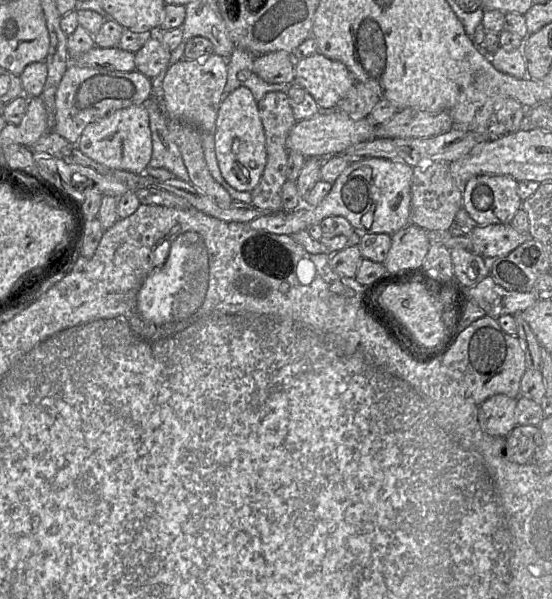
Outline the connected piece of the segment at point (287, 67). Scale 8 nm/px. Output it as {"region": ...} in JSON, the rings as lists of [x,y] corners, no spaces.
{"region":[[[283,50],[256,55],[253,71],[267,83],[291,84],[295,77],[295,59],[292,53]]]}

